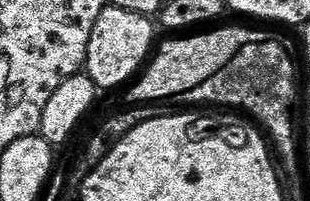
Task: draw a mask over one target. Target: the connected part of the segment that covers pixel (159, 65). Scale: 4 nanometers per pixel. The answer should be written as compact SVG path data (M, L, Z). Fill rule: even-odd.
M221 26L207 29L205 32L194 32L189 36L171 37L174 39L163 46L161 43L149 59L148 65L141 71L140 77L129 87L131 103L155 104L154 102L162 102L165 98L174 98L177 94L186 94L205 82L206 85L213 83L214 70L218 70L218 66L222 66L222 62L226 62L226 58L230 58L230 54L234 54L234 50L242 46L242 42L258 38L258 28ZM206 32L207 34L202 34Z

